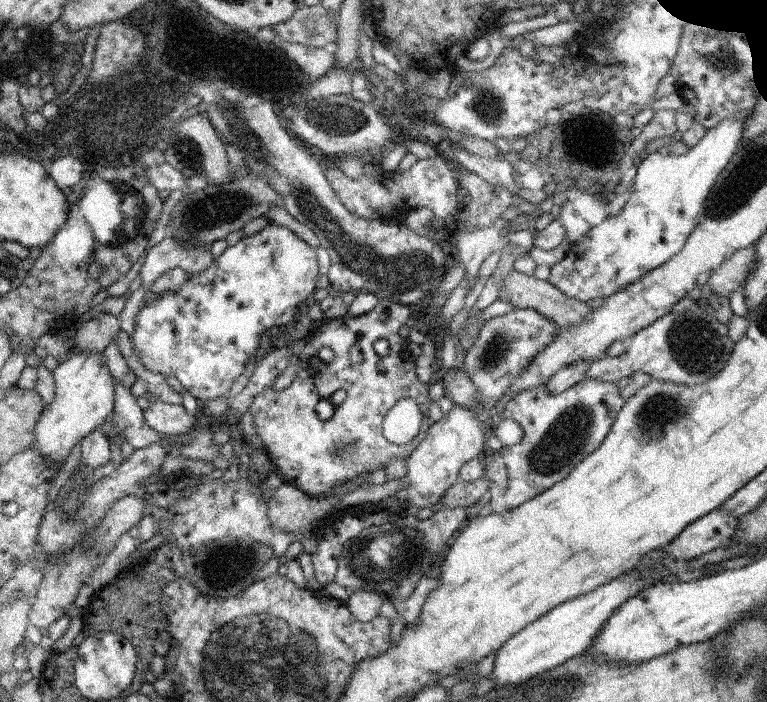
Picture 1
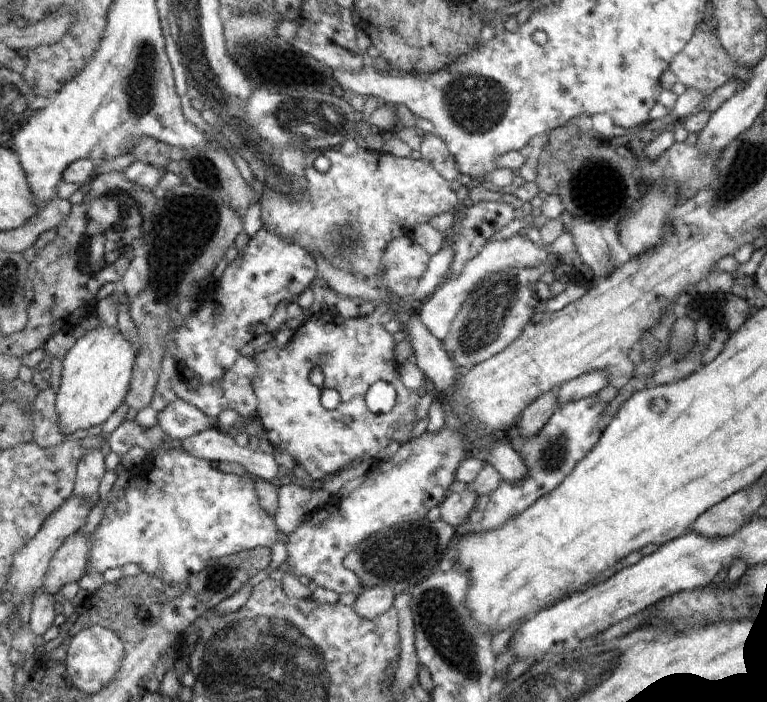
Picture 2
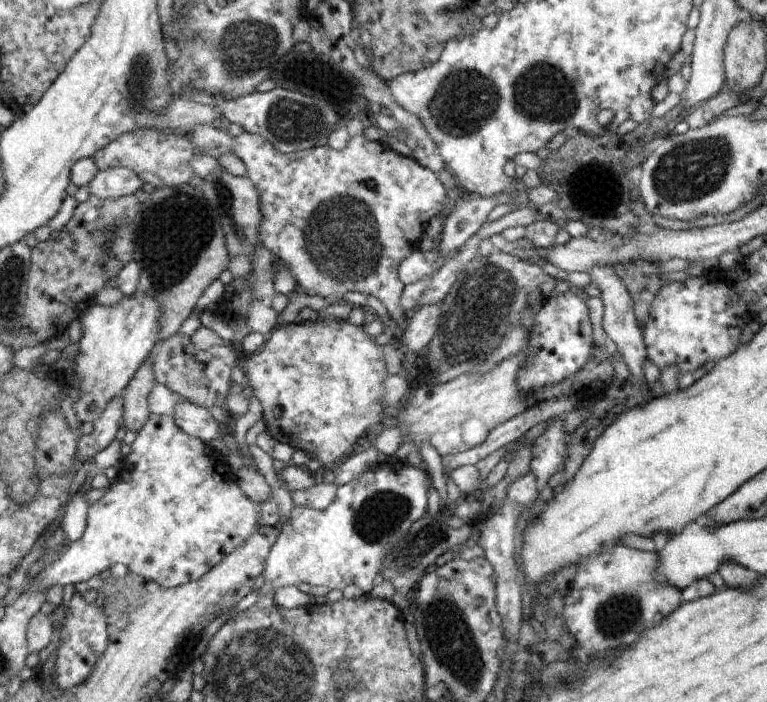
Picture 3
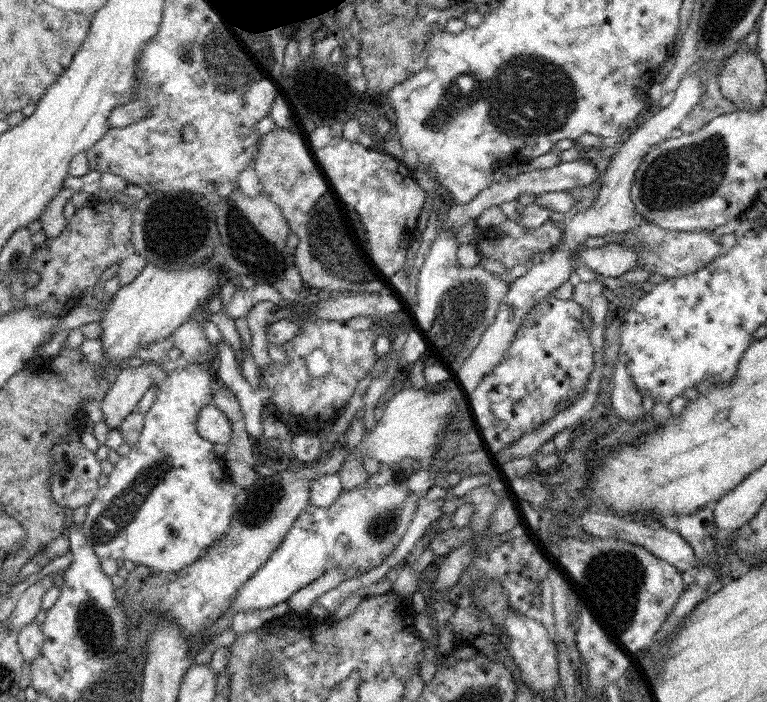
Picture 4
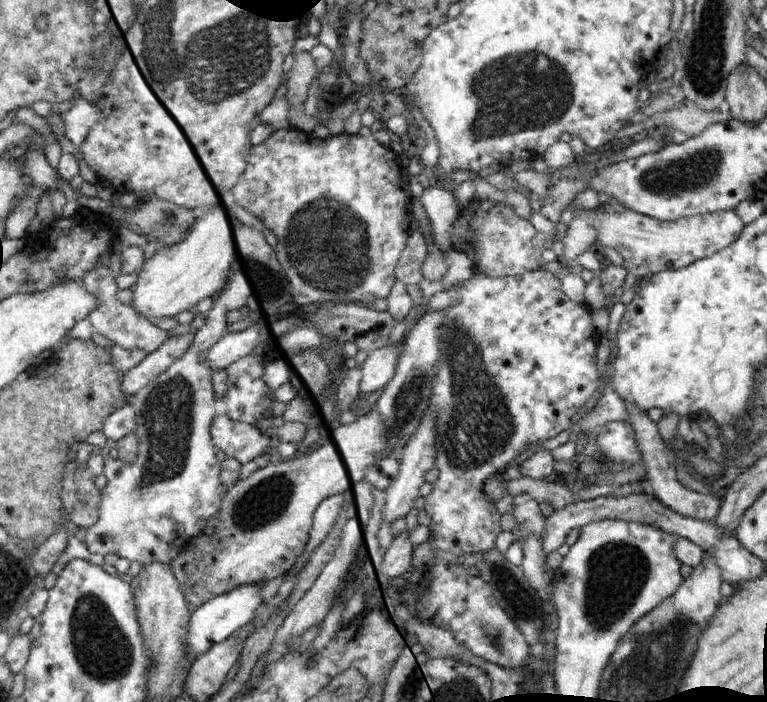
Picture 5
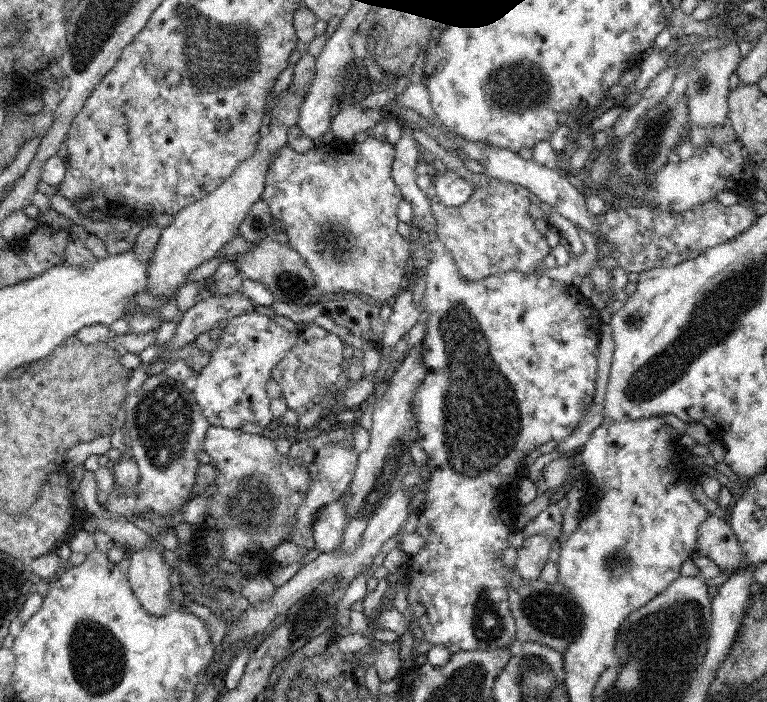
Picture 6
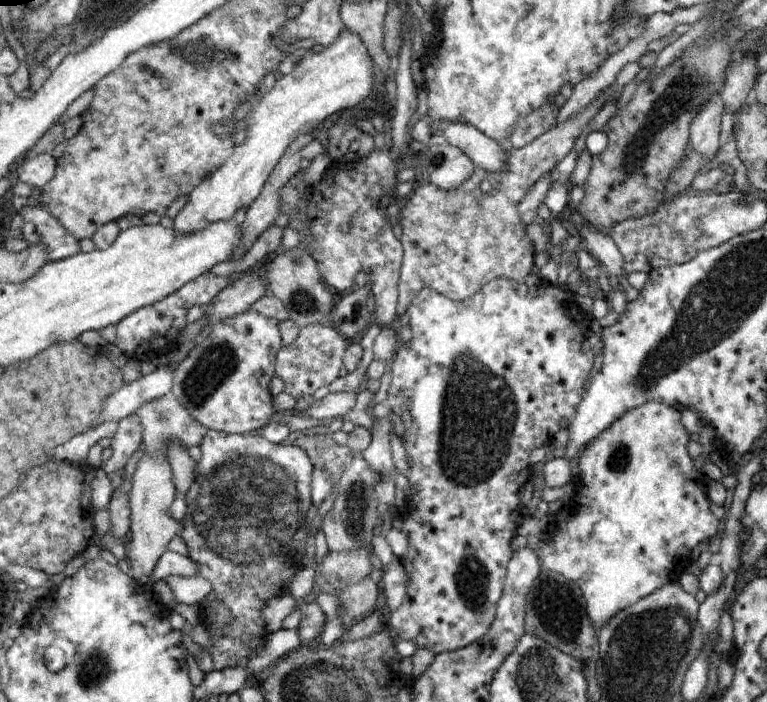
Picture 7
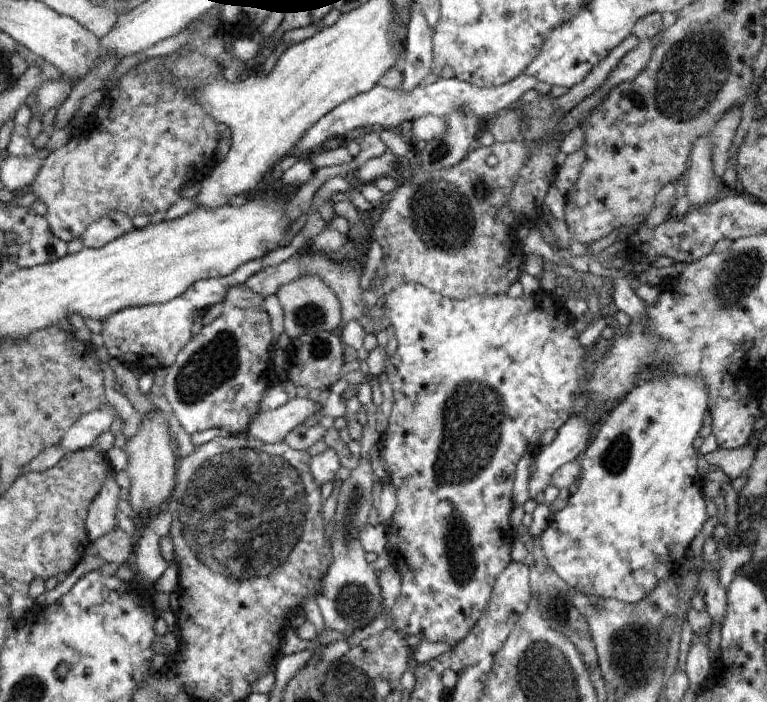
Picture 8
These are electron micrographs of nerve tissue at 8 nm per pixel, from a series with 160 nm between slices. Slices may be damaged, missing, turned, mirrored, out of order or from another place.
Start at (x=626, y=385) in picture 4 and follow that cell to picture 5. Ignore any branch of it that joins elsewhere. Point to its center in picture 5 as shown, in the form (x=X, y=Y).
(x=659, y=459)

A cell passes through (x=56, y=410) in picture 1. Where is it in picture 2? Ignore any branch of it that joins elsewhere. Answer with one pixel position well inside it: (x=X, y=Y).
(x=96, y=373)

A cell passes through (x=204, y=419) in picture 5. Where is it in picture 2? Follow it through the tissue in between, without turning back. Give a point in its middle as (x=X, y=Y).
(x=180, y=514)

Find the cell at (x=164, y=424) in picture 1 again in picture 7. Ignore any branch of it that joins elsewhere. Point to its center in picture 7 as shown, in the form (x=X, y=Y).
(x=246, y=526)

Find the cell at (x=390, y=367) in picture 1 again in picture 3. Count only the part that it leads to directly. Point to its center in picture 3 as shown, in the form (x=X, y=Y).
(x=329, y=376)

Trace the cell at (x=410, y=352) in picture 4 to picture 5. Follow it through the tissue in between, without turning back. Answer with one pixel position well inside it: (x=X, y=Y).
(x=377, y=369)

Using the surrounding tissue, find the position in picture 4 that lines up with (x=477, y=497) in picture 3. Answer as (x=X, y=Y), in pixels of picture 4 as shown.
(x=490, y=489)

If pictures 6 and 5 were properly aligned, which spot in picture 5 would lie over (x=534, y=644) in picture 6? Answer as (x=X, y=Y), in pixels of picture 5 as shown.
(x=531, y=645)

